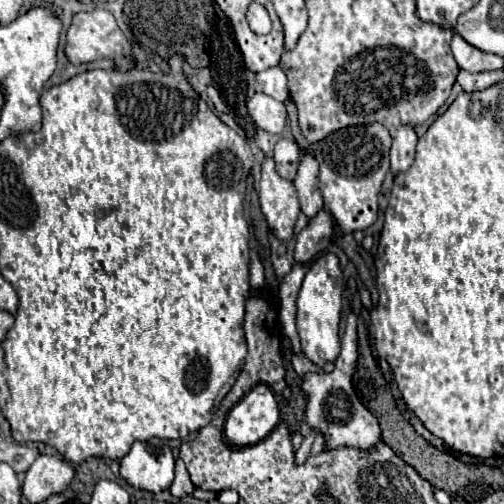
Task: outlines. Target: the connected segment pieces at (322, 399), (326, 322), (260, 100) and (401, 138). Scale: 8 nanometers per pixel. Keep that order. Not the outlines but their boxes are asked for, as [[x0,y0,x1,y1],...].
[[304,374,380,450],[296,254,342,366],[248,94,286,134],[390,124,418,174]]

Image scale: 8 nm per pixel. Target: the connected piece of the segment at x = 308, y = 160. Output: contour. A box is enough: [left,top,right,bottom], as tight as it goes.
[294,154,324,218]

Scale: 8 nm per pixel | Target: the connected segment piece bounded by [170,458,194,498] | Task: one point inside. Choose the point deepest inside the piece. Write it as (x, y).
(181, 487)

